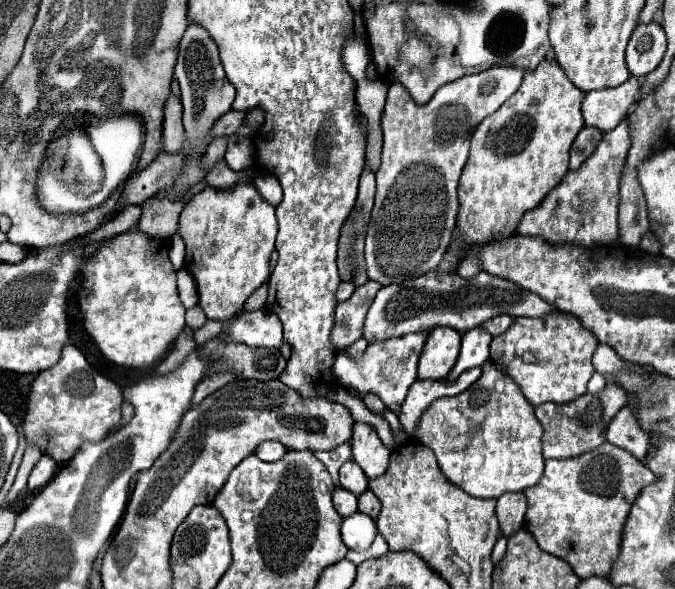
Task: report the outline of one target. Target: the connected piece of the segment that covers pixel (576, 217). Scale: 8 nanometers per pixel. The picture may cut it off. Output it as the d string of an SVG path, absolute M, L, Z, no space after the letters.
M630 113L618 123L616 129L604 133L594 155L578 169L570 171L562 183L552 189L544 201L528 211L516 227L518 235L542 237L550 245L578 245L599 247L618 239L618 203L620 203L620 177L624 173L626 157L630 151Z

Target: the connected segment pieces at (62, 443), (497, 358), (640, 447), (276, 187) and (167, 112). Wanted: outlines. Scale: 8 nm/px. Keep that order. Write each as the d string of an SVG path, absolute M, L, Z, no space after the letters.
M66 345L60 361L38 373L36 381L32 383L22 427L28 443L36 443L42 453L54 457L58 463L66 463L84 441L102 441L112 427L118 427L122 419L122 401L122 389L92 369L80 349Z
M564 311L552 313L548 317L520 317L510 329L492 339L490 359L512 377L524 397L536 407L542 403L568 403L586 393L586 385L594 373L592 355L598 341L592 331L588 331L578 317Z
M630 405L622 407L606 429L608 443L628 449L636 459L644 459L650 447L650 435L640 427L638 417Z
M270 173L258 175L254 185L256 185L256 189L260 191L260 195L262 195L266 201L270 201L272 205L278 205L278 203L282 201L282 185L280 185L280 181L278 181L274 175L270 175Z
M170 95L164 103L164 153L178 153L184 141L182 129L182 103L176 95Z

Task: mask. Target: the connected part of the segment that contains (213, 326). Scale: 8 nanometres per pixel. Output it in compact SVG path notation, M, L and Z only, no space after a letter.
M207 320L203 327L194 331L194 339L197 345L214 338L222 332L223 328L224 323L222 321Z

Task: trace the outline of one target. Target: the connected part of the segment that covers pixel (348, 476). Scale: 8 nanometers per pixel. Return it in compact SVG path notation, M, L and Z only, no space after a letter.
M352 459L340 467L340 487L352 491L354 495L362 495L368 489L366 473Z

